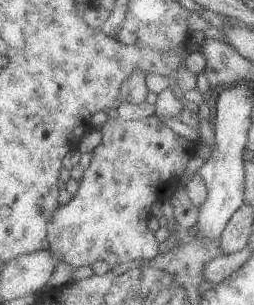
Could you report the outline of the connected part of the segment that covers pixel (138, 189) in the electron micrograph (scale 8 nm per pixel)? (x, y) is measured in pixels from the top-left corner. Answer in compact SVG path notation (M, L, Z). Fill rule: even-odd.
M156 113L139 121L117 117L108 119L99 129L102 141L93 150L91 163L80 179L78 193L55 211L49 223L49 248L61 262L66 261L76 268L105 261L114 267L129 262L147 262L160 254L161 243L156 232L147 225L152 217L151 209L159 202L167 208L169 200L182 188L181 179L198 147L197 142L177 134L172 124L163 120Z

